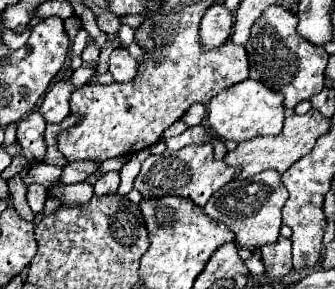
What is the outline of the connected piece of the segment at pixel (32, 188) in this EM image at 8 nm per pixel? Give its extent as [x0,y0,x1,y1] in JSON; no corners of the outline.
[28,184,46,212]

